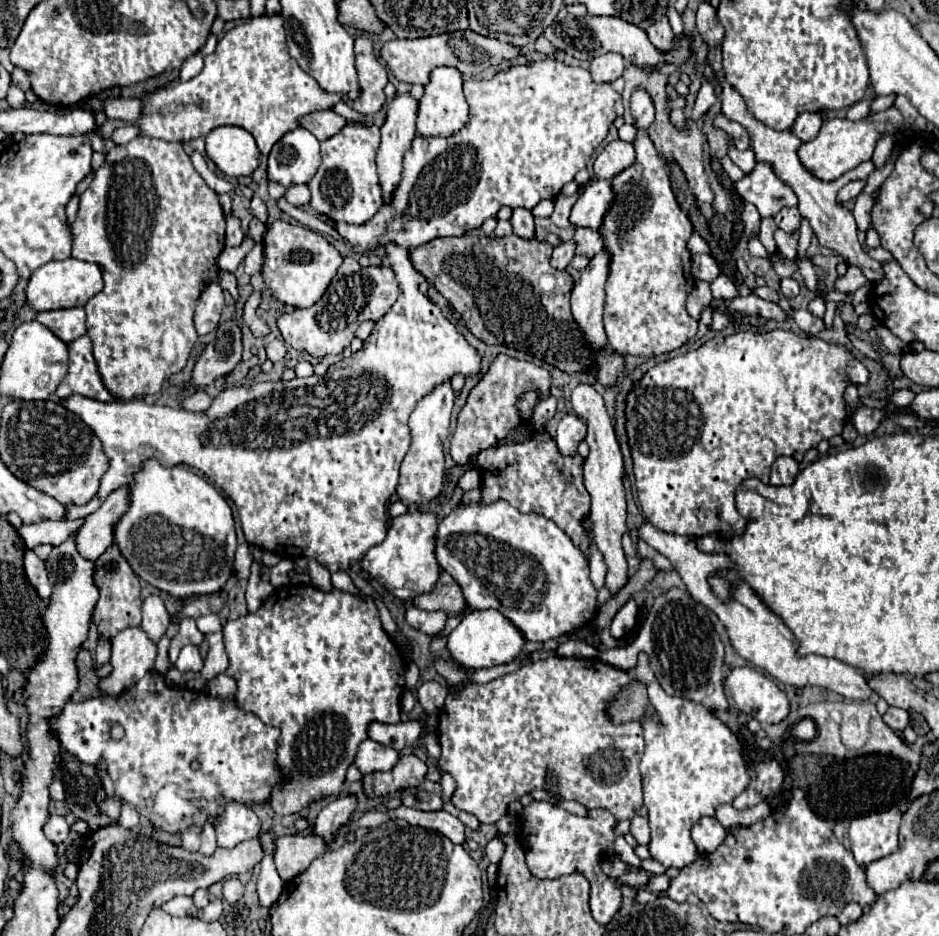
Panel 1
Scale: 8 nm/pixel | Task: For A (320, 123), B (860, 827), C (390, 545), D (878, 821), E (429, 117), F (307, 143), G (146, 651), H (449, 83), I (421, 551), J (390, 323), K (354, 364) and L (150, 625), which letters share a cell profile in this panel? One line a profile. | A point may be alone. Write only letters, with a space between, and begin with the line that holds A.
A
B D
C I
E H
F
G
J K
L

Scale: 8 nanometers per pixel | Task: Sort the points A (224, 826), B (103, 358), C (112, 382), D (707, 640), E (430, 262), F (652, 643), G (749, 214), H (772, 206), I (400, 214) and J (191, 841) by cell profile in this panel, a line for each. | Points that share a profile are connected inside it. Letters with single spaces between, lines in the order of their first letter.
A
B C
D F
E
G
H
I
J

